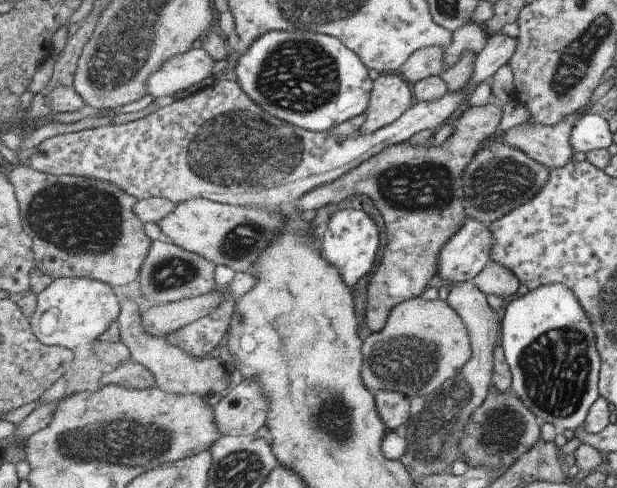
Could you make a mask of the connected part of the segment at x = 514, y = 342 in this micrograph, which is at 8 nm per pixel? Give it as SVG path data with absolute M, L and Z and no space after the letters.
M548 284L516 297L506 307L501 322L502 344L510 366L511 389L525 402L539 424L552 423L558 432L576 431L585 422L590 406L598 399L601 359L595 333L578 298L562 284Z

